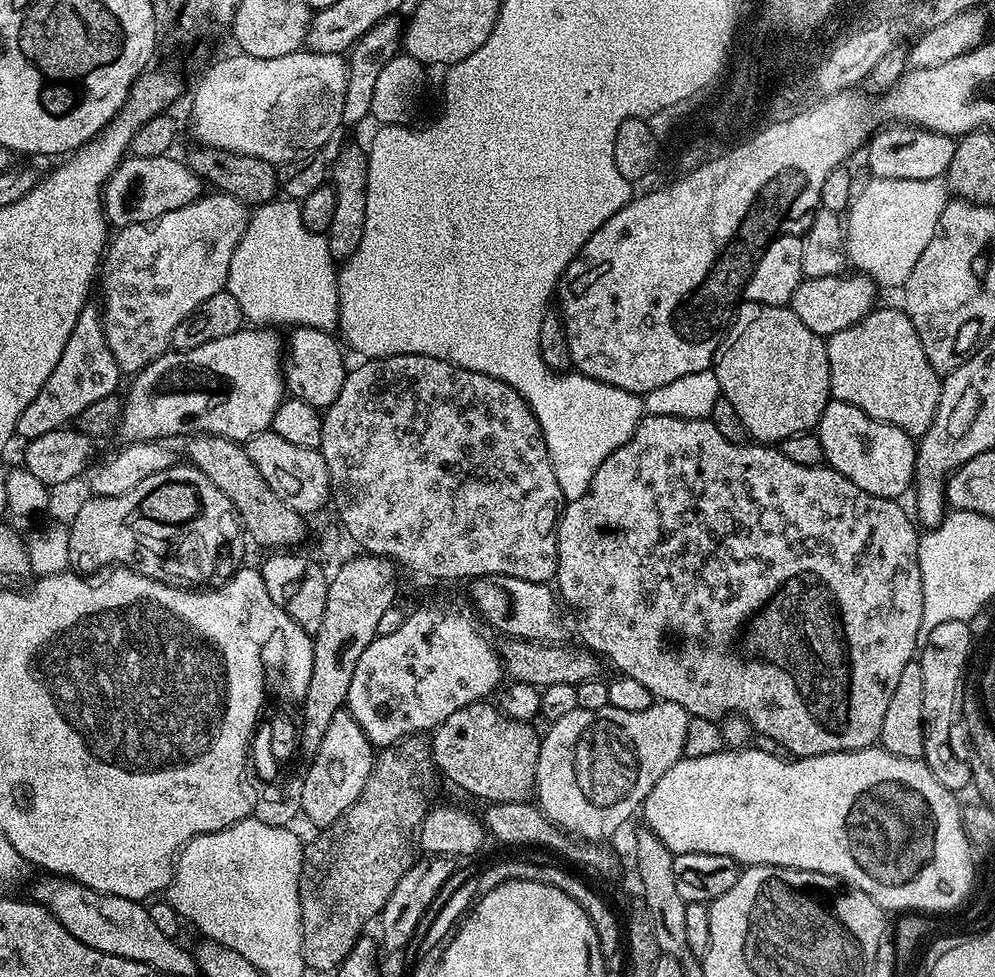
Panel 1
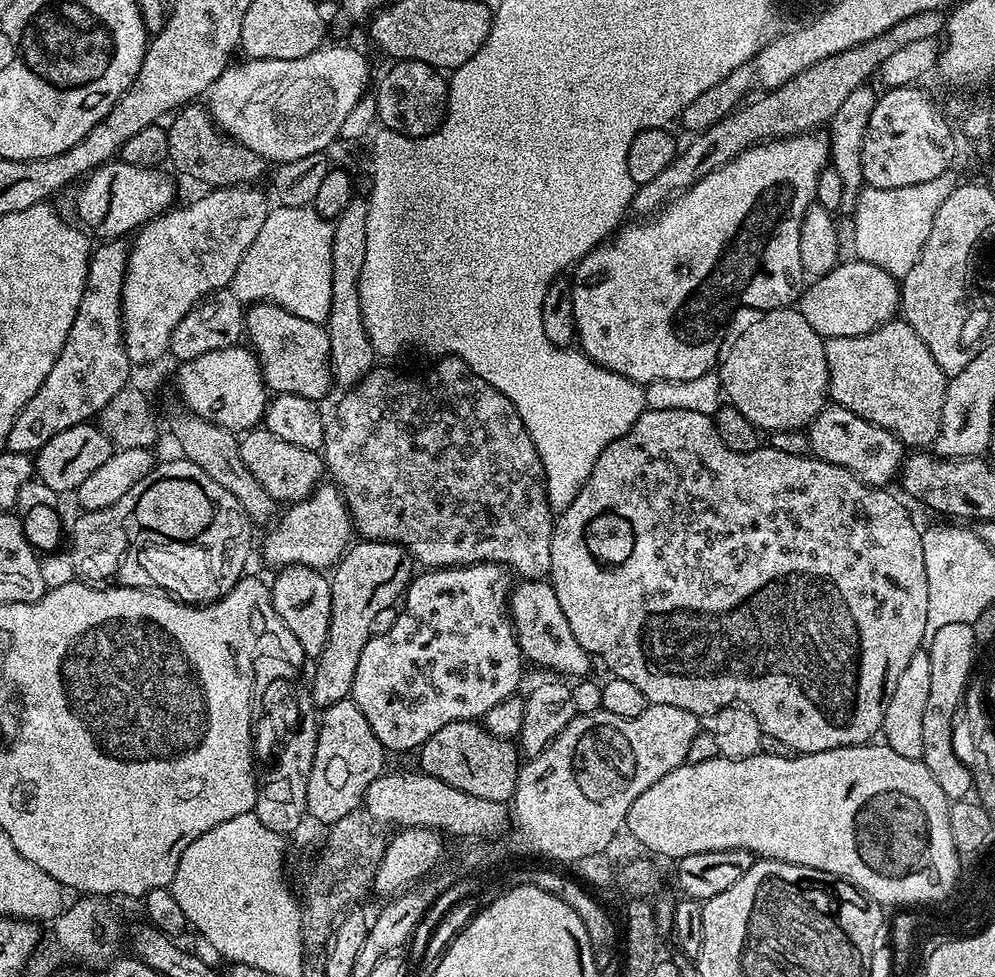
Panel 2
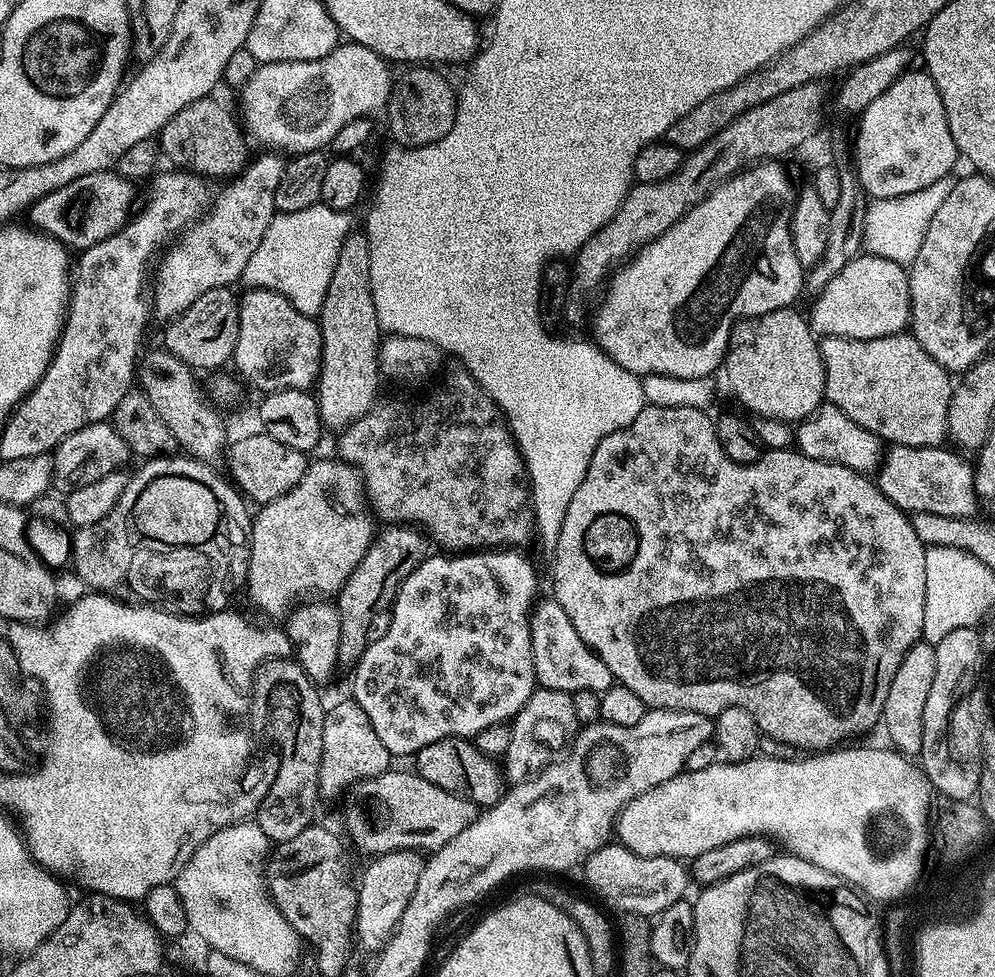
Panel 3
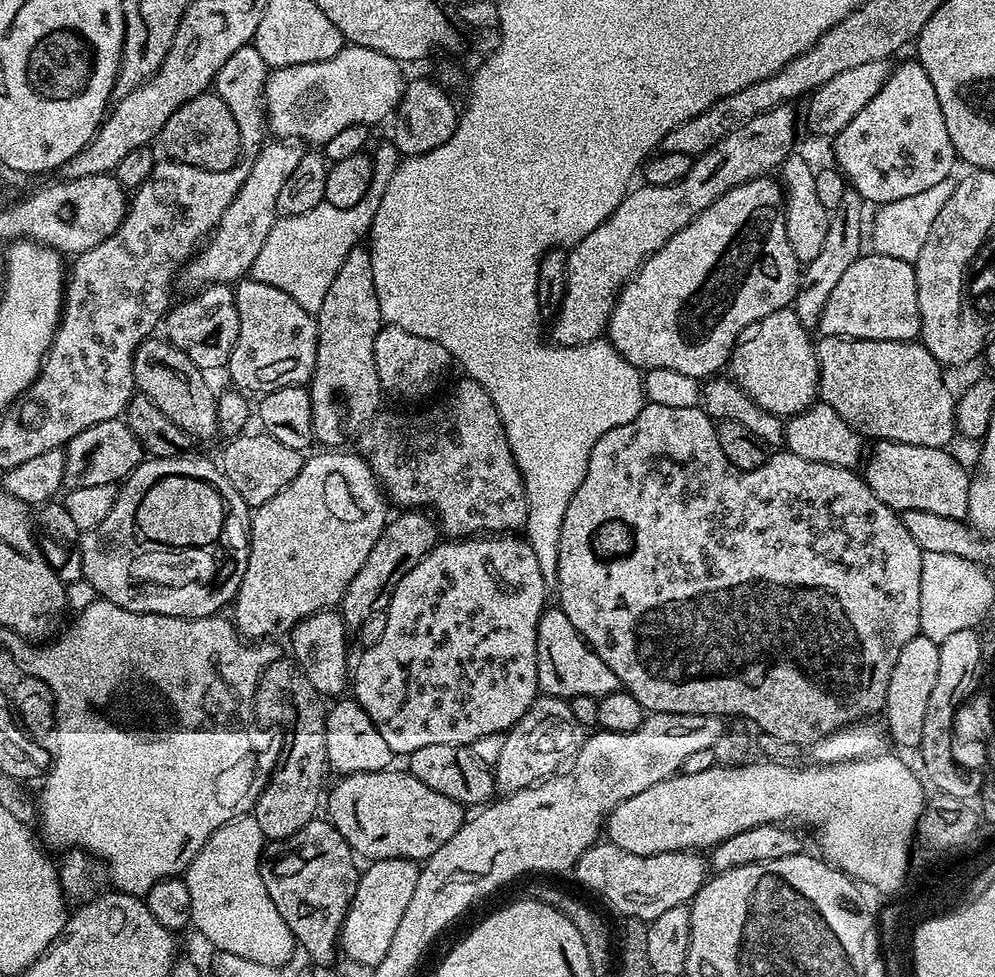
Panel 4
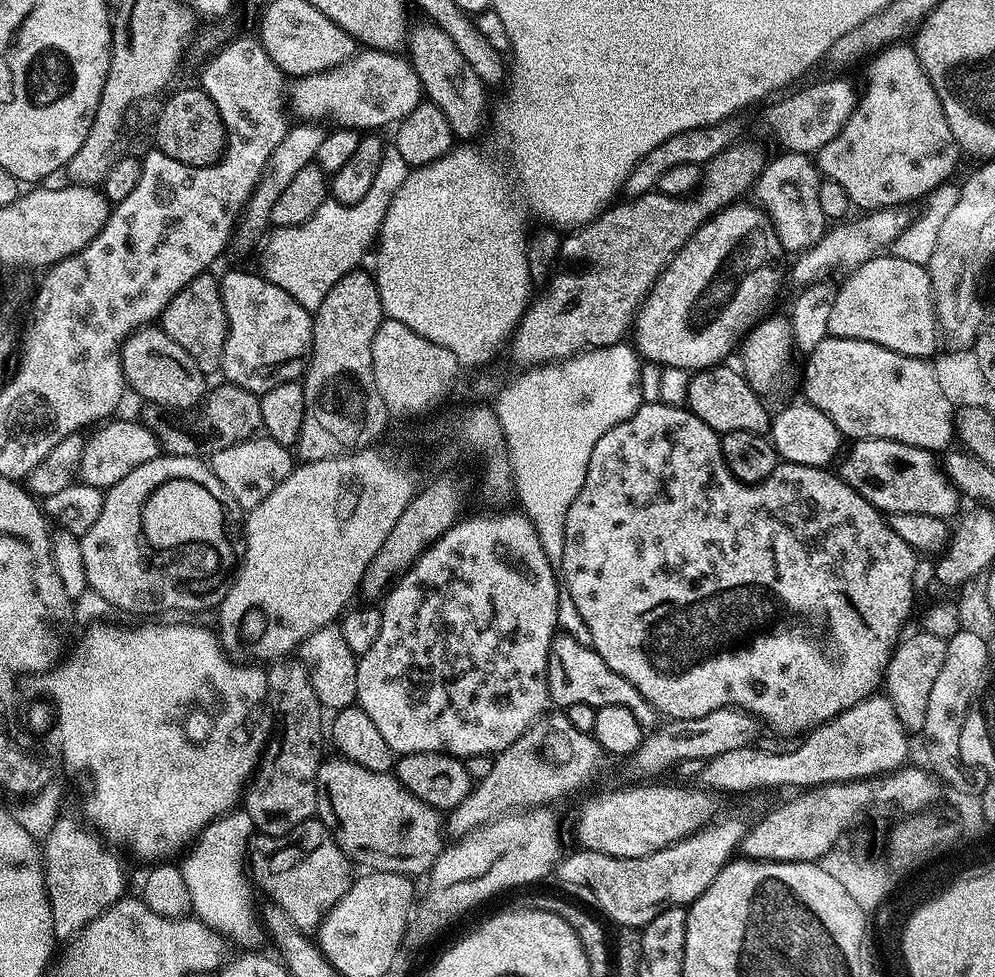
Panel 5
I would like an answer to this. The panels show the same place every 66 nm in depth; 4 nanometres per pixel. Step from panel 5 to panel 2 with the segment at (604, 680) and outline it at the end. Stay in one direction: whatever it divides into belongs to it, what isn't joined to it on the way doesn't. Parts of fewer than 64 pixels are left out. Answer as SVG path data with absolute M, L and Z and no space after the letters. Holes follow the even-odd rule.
M521 579L519 583L517 588L515 585L511 589L506 612L516 631L516 641L525 661L531 665L537 664L540 668L553 668L556 671L553 673L564 678L587 677L594 665L593 657L588 655L578 638L574 638L574 630L570 630L570 622L566 622L566 614L562 614L558 594L554 594L551 583L547 579Z

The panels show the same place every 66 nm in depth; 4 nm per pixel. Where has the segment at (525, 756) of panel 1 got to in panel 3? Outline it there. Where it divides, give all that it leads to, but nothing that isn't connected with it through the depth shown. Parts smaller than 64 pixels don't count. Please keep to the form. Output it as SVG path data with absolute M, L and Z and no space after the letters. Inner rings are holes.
M447 736L438 742L430 742L430 746L422 746L422 750L415 753L415 760L417 776L426 778L426 782L434 782L434 786L442 786L442 790L453 792L455 796L464 796L477 806L496 804L506 791L501 765L463 736Z

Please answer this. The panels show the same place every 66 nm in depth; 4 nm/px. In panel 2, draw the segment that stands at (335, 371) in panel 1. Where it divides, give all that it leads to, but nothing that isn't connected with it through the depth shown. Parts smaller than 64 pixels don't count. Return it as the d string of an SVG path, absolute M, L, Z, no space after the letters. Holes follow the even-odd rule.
M254 304L244 313L247 343L256 354L265 388L276 394L298 394L317 402L334 388L330 338L323 324L306 322L277 304Z

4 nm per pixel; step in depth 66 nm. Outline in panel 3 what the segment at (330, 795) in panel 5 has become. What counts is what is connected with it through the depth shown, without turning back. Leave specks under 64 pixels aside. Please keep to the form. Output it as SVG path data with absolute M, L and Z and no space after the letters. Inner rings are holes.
M389 770L380 776L369 780L362 780L355 788L347 793L348 805L344 808L344 824L352 835L352 840L364 852L383 854L397 852L401 848L413 850L435 850L446 846L450 838L462 834L470 822L474 822L478 815L477 805L464 796L455 796L453 792L442 790L442 786L434 786L434 782L426 782L426 778L417 776L415 771L395 772Z

